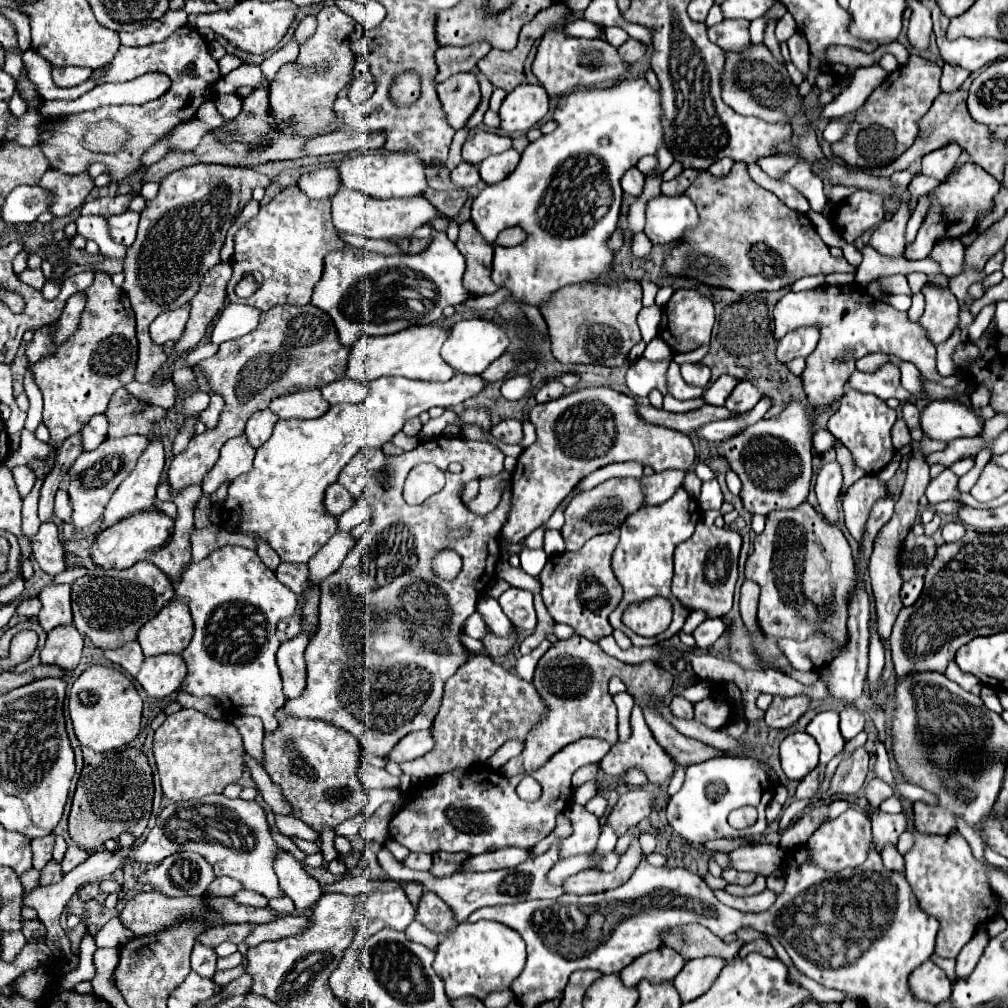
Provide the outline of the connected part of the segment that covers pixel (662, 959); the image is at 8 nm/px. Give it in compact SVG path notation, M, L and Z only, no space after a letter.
M662 946L654 952L646 952L646 956L638 956L620 971L620 977L625 986L636 986L642 978L650 982L674 980L674 976L684 968L686 960L670 946Z

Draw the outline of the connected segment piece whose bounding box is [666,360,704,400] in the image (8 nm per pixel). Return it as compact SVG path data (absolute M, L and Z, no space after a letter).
M674 360L670 362L670 368L666 372L666 386L668 386L668 394L678 400L688 400L688 398L696 398L704 394L704 388L690 386L688 382L684 382L680 374L680 366Z

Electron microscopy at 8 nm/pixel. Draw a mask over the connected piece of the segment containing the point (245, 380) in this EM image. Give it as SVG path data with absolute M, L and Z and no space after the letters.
M312 304L274 306L264 312L254 332L220 344L220 350L212 358L198 364L198 370L208 380L210 390L224 398L226 406L216 428L196 434L188 448L174 456L168 470L168 482L172 490L202 482L202 478L216 464L224 442L244 434L246 420L254 412L266 410L274 398L298 390L322 388L334 380L340 380L346 372L348 352L350 348L338 342L338 334L330 316Z

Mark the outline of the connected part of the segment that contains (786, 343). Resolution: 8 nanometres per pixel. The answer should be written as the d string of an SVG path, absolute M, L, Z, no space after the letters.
M802 326L798 330L792 330L788 332L780 342L778 342L778 348L776 348L776 356L780 362L788 362L792 358L808 358L816 344L818 344L818 328L814 326Z

